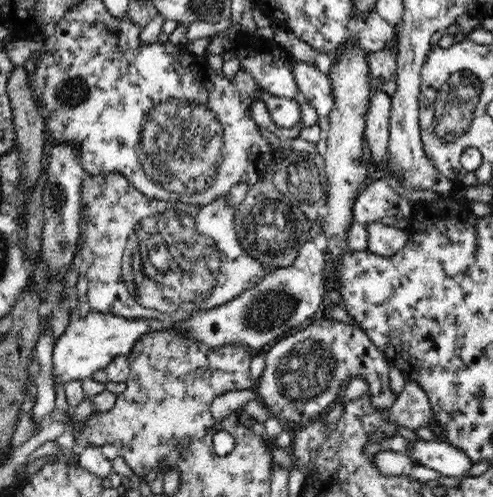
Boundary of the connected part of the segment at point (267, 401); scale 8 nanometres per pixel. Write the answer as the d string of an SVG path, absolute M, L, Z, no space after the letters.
M328 317L317 321L302 331L290 334L264 351L264 372L255 388L259 400L272 417L282 422L302 423L320 418L320 412L334 402L340 388L355 377L364 377L370 386L370 401L376 408L388 409L398 393L391 390L389 361L384 351L376 347L360 327L340 323Z

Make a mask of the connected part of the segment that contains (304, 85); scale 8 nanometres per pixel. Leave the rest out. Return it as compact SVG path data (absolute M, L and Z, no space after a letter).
M296 60L293 73L300 92L317 110L320 117L326 117L333 107L333 94L329 76L314 65Z

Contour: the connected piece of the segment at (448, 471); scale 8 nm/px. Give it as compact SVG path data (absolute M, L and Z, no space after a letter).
M418 440L409 442L411 455L417 464L434 469L441 476L468 477L472 459L460 449L445 442Z

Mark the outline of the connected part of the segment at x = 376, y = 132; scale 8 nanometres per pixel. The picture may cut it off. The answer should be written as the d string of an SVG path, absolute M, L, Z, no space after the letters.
M376 91L371 95L368 112L366 112L364 141L368 145L372 164L382 164L386 158L390 130L390 108L392 108L392 99L388 93Z

